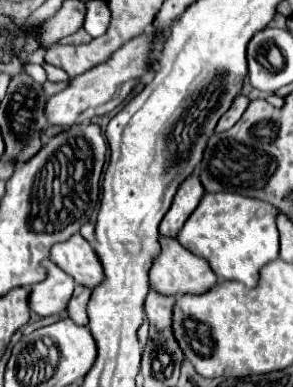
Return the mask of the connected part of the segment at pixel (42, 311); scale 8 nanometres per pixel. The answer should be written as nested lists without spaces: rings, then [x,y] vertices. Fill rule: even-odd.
[[[45,259],[43,267],[47,269],[47,279],[33,285],[31,295],[29,295],[29,307],[41,317],[63,313],[73,295],[75,283],[53,261]]]

